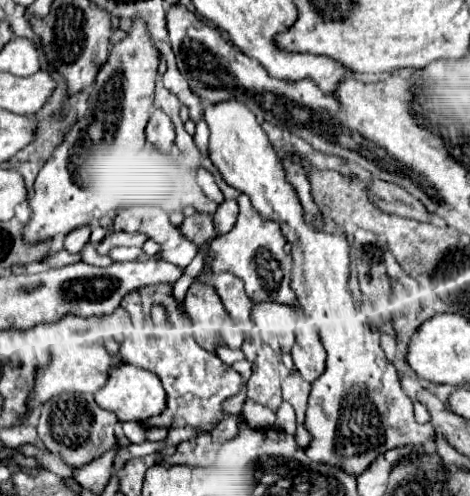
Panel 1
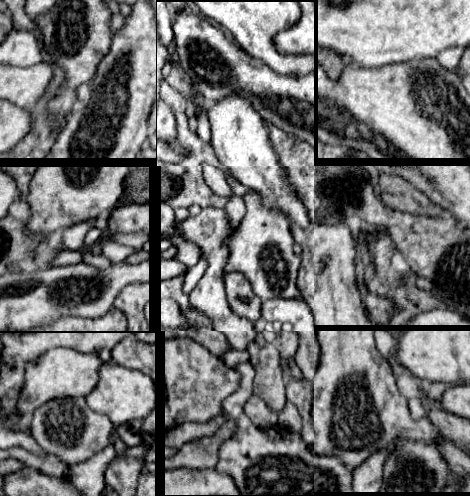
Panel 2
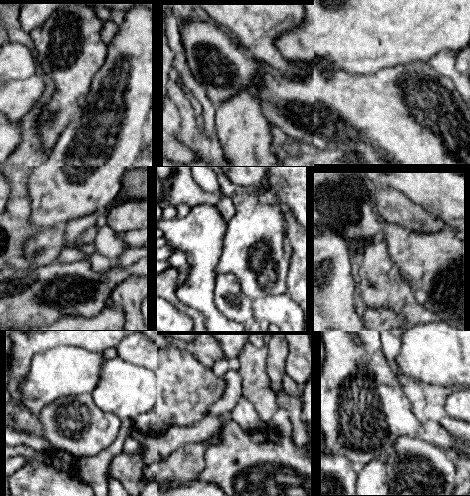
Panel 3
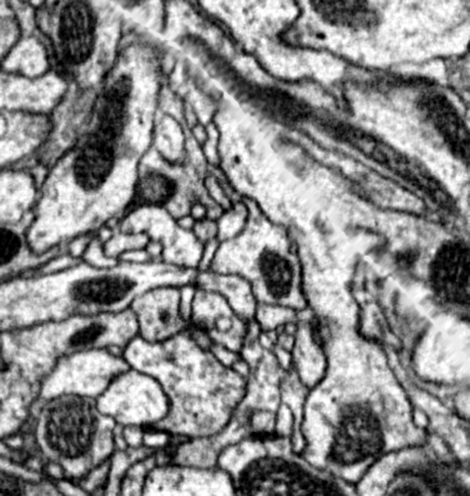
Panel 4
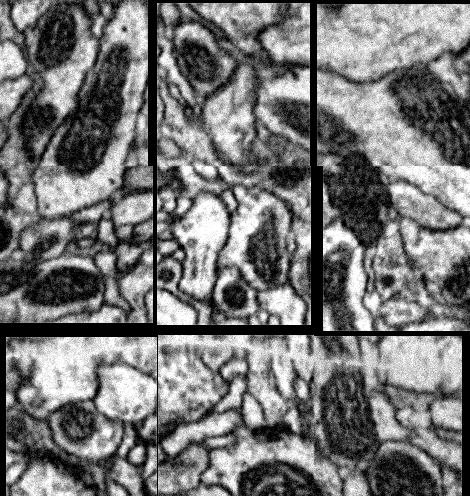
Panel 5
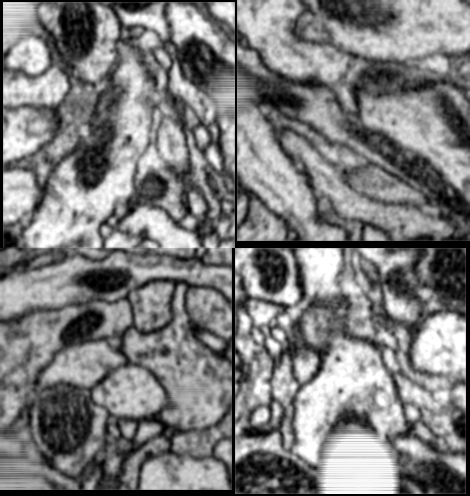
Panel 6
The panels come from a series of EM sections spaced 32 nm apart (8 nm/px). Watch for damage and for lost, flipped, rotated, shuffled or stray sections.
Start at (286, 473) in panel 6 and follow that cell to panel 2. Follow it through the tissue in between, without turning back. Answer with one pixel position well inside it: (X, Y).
(272, 468)

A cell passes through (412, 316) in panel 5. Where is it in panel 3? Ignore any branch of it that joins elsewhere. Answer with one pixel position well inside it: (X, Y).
(380, 321)

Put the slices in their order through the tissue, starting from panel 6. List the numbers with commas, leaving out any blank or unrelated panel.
6, 4, 1, 2, 3, 5

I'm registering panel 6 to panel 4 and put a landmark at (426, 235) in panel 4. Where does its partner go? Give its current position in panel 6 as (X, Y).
(431, 230)

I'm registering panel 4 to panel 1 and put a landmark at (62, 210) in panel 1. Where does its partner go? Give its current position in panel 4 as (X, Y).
(69, 212)

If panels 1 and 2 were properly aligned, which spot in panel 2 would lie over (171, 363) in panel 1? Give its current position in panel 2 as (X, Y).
(175, 362)

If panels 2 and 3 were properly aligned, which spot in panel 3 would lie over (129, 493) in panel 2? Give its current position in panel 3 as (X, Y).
(137, 490)

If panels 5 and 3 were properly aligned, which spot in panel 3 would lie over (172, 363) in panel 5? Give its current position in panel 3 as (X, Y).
(164, 364)

